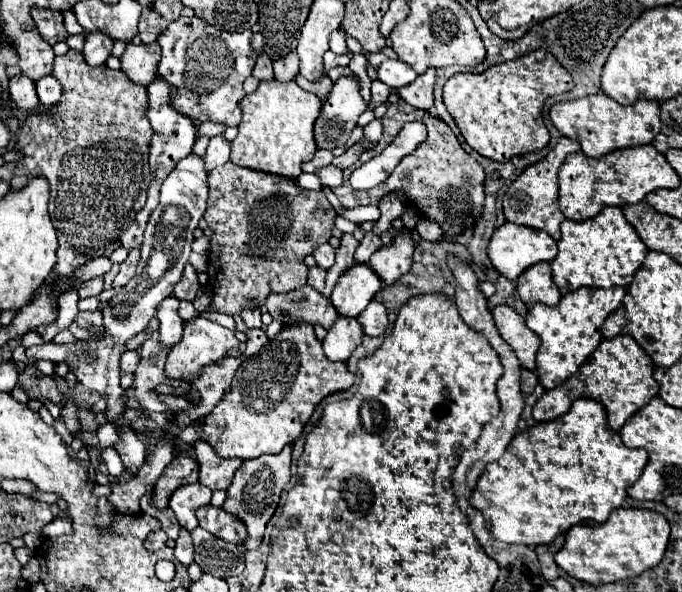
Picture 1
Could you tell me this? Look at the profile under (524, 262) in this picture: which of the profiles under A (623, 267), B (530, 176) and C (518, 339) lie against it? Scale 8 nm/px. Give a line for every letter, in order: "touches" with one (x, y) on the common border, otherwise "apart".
A: touches (557, 251)
B: touches (534, 229)
C: apart

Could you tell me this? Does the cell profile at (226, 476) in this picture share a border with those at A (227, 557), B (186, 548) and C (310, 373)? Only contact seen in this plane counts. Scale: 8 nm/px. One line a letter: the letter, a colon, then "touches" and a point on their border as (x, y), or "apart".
A: apart
B: apart
C: touches (214, 450)

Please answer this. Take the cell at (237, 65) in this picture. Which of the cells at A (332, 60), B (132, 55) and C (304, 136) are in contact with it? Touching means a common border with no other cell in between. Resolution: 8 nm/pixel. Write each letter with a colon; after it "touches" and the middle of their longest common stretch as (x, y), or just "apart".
A: apart
B: touches (159, 57)
C: touches (240, 110)

